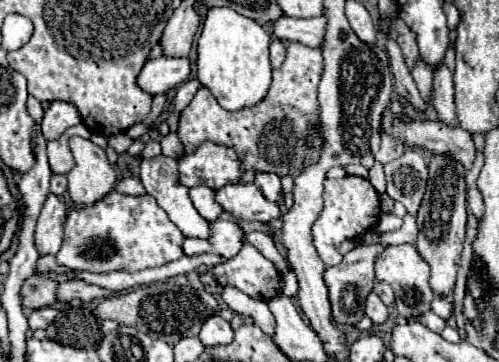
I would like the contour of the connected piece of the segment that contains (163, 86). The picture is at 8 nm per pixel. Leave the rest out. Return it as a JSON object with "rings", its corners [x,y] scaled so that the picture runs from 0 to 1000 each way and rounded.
{"rings":[[[323,152],[291,174],[287,196],[275,213],[275,229],[287,251],[303,262],[319,262],[371,229],[379,207],[383,207],[383,180],[375,157]]]}

